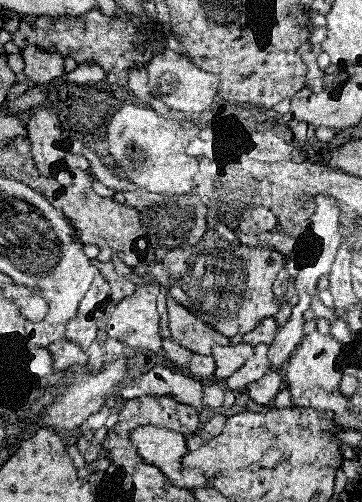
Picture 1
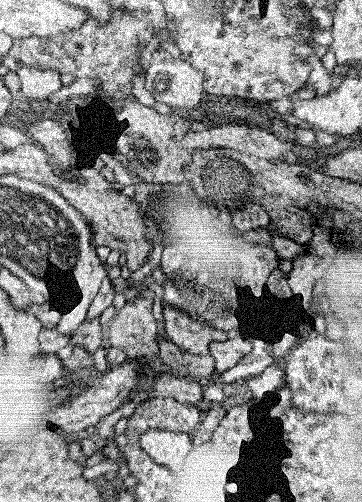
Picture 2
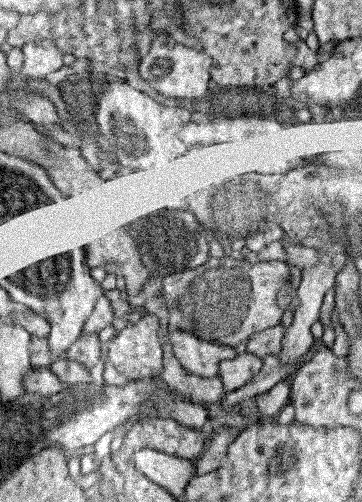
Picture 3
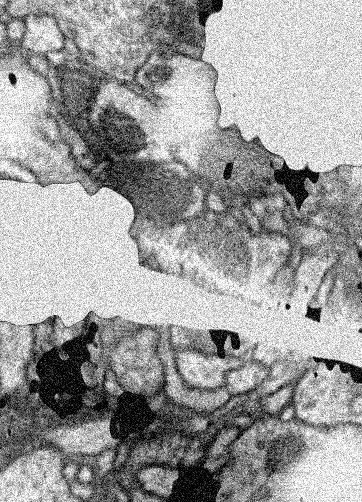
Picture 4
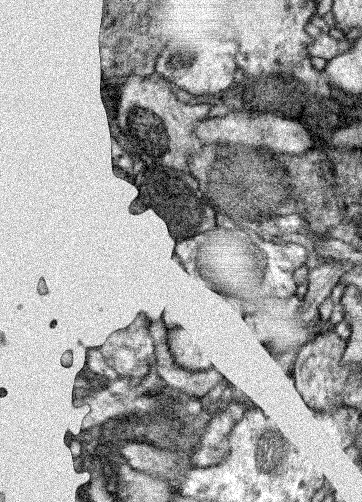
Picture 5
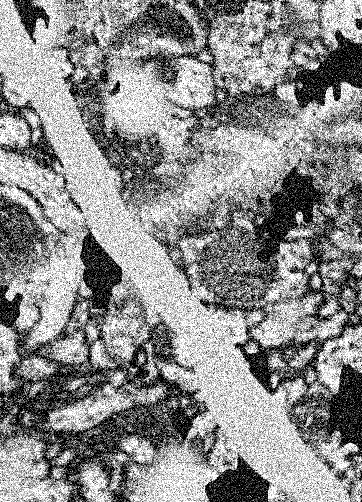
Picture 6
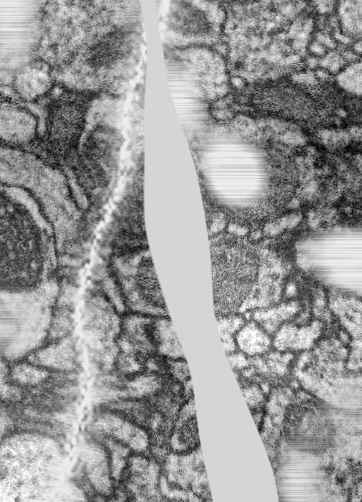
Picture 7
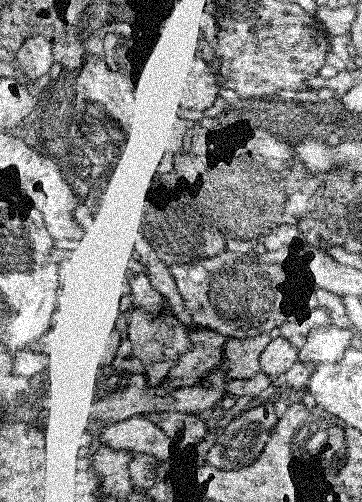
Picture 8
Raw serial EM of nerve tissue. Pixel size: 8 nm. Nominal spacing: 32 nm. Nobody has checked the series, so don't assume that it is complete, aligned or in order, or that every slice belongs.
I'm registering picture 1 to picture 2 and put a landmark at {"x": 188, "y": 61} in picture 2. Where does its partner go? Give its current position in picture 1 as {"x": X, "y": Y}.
{"x": 200, "y": 64}

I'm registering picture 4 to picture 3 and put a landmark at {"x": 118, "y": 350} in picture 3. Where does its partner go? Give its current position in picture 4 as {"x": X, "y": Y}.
{"x": 119, "y": 361}

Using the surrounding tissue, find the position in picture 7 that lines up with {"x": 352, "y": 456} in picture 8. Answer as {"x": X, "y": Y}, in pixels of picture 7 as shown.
{"x": 341, "y": 437}

